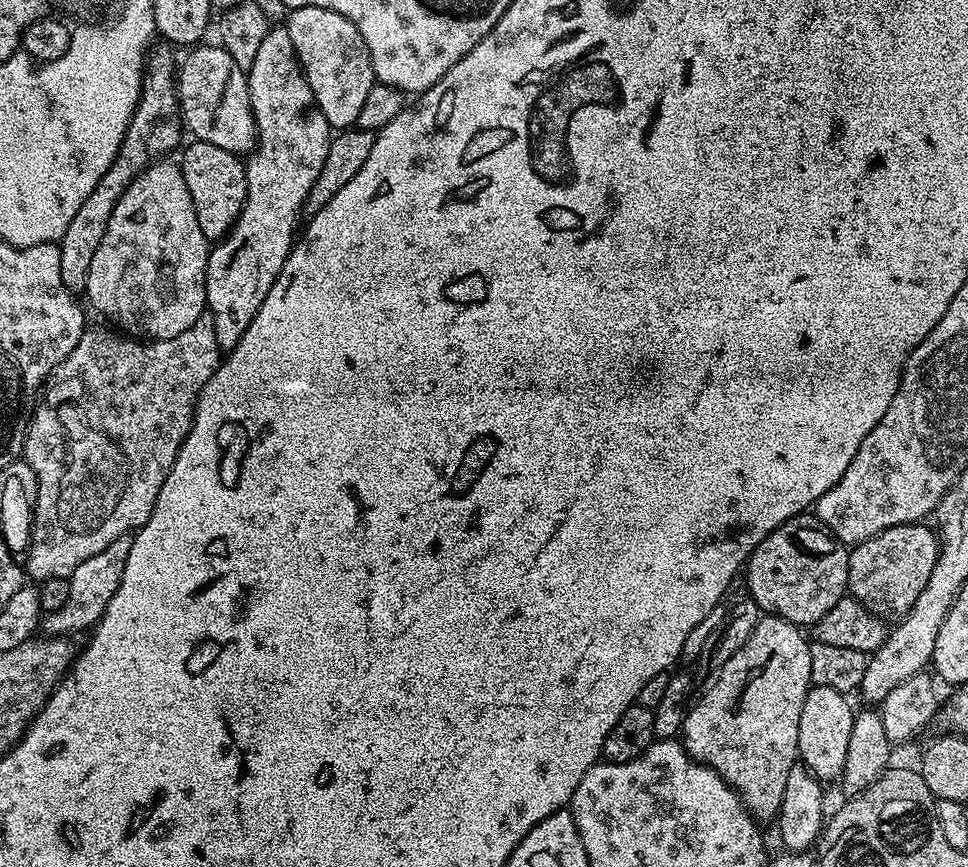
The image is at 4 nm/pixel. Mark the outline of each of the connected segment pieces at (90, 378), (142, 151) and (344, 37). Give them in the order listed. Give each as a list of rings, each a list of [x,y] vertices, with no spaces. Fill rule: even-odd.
[[[208,314],[200,316],[198,322],[194,322],[194,326],[190,326],[190,330],[182,330],[182,334],[165,340],[141,342],[139,339],[129,338],[119,331],[111,331],[107,332],[104,328],[92,327],[84,331],[78,346],[74,346],[74,350],[56,369],[50,383],[43,389],[36,410],[32,414],[32,420],[28,424],[23,459],[27,460],[28,465],[36,474],[38,494],[32,519],[32,542],[26,553],[26,559],[28,559],[26,572],[27,575],[29,572],[36,579],[33,581],[36,582],[71,576],[72,572],[78,570],[78,566],[81,566],[86,559],[106,550],[116,539],[127,537],[133,530],[138,530],[145,524],[154,510],[154,502],[162,490],[162,482],[166,482],[166,478],[178,458],[182,442],[192,429],[192,419],[196,413],[196,399],[199,398],[206,382],[222,363],[222,349],[218,346],[218,338],[214,334],[214,322],[211,315]]]
[[[153,43],[144,65],[144,87],[140,94],[140,101],[128,123],[128,129],[122,138],[122,146],[110,166],[110,170],[106,170],[106,174],[102,174],[98,186],[94,186],[94,190],[90,190],[90,198],[86,198],[86,202],[82,202],[82,206],[78,206],[78,214],[74,214],[70,226],[66,226],[66,234],[62,234],[62,238],[58,242],[62,258],[62,282],[66,282],[66,286],[73,294],[83,293],[87,289],[90,262],[94,262],[94,253],[98,251],[98,245],[102,243],[102,234],[106,234],[106,226],[110,222],[110,214],[114,214],[114,206],[118,202],[118,198],[122,198],[122,194],[132,185],[134,178],[140,175],[157,157],[164,158],[172,154],[168,152],[174,151],[176,143],[180,140],[182,124],[178,119],[178,60],[172,57],[171,51],[173,52],[173,49],[167,43]]]
[[[322,6],[293,8],[287,15],[290,42],[294,42],[296,58],[316,96],[317,106],[328,119],[329,128],[347,130],[353,127],[358,114],[362,114],[366,94],[370,94],[372,85],[377,83],[372,59],[362,34],[358,34],[358,26],[354,26],[354,22],[342,14]]]

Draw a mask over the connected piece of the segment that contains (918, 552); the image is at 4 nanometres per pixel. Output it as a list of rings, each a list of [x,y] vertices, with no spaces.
[[[927,523],[899,524],[893,528],[882,530],[874,538],[855,545],[848,553],[848,591],[852,599],[862,602],[870,614],[885,622],[899,621],[914,606],[918,594],[926,587],[930,578],[930,570],[934,570],[934,562],[940,553],[940,541],[937,533],[927,528]]]

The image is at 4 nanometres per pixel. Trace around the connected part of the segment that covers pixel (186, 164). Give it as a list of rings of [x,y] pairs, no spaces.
[[[197,139],[191,143],[185,150],[184,157],[179,157],[178,163],[186,178],[186,190],[190,190],[194,214],[198,214],[198,226],[202,226],[202,234],[209,242],[219,242],[236,225],[236,220],[244,209],[248,193],[246,164],[237,153],[222,150],[222,146]]]

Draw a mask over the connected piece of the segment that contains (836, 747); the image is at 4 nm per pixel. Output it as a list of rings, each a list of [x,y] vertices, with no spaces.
[[[813,686],[806,694],[806,702],[802,702],[802,714],[798,718],[798,746],[796,751],[805,768],[821,782],[839,781],[846,762],[846,746],[852,733],[852,717],[854,708],[848,705],[849,697],[838,690],[830,690],[830,686]]]

